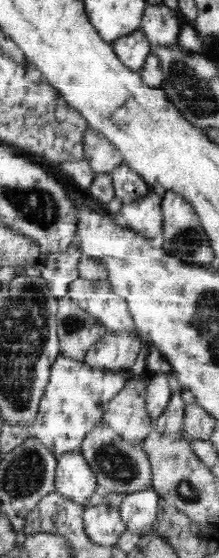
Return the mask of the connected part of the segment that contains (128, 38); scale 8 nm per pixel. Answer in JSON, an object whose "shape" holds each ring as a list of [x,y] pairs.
{"shape":[[[140,29],[120,35],[113,43],[117,59],[131,71],[140,72],[152,46]]]}

